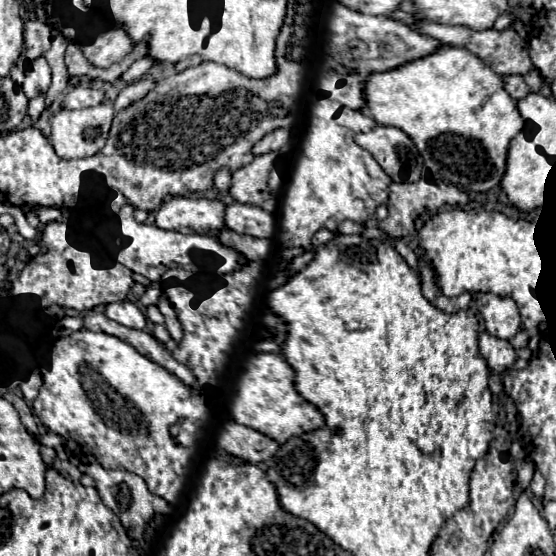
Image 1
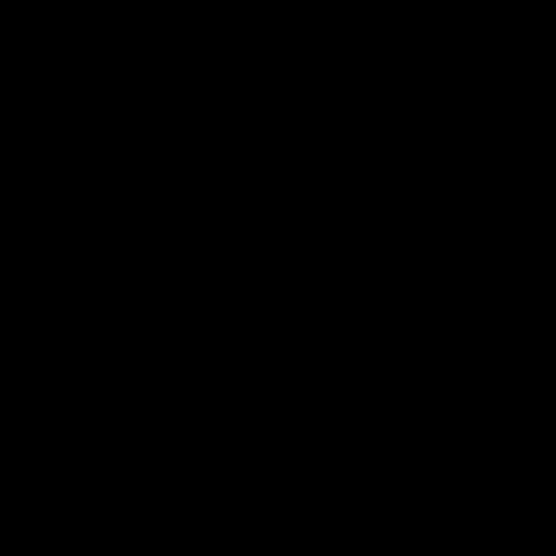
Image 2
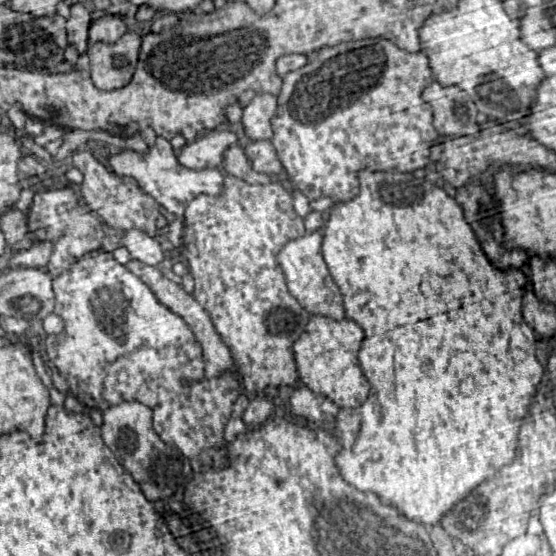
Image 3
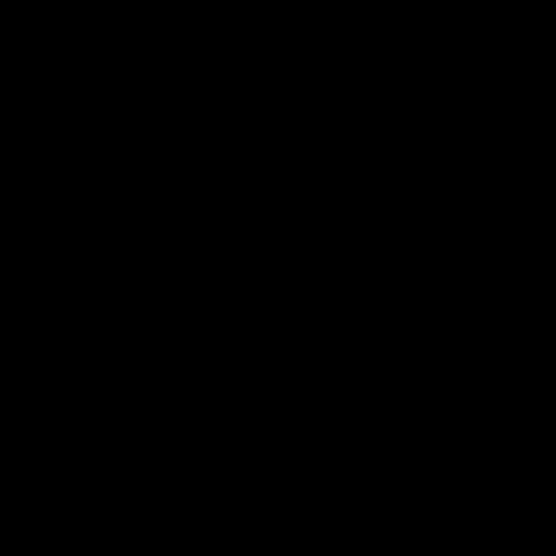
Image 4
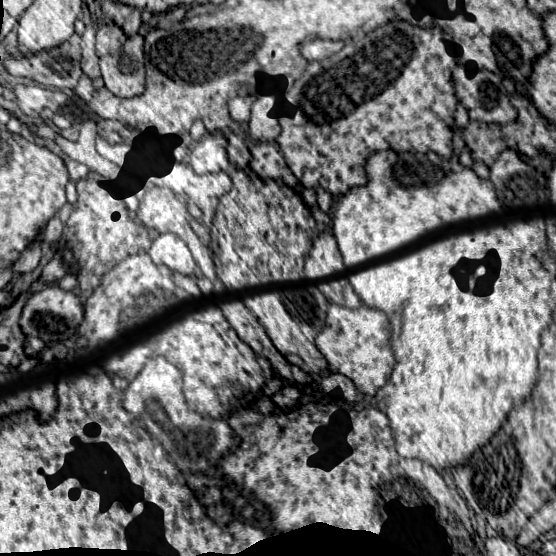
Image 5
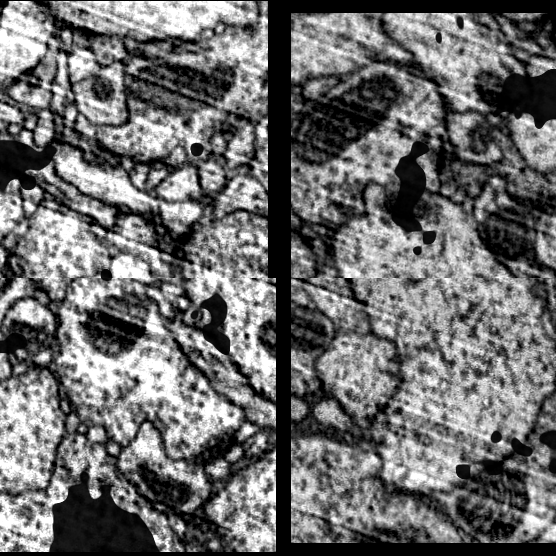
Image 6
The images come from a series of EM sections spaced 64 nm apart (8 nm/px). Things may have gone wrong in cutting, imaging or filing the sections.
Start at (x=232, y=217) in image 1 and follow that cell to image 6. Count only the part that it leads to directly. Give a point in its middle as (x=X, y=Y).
(x=243, y=193)

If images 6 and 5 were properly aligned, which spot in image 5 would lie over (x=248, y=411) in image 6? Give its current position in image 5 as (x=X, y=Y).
(x=271, y=368)

